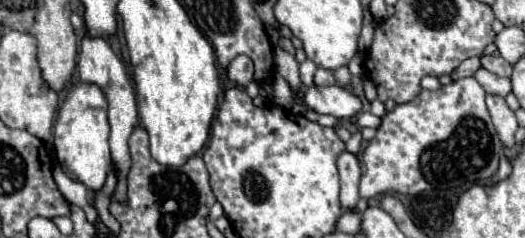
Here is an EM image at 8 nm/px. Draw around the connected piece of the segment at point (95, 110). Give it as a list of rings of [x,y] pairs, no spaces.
[[[80,81],[68,91],[54,122],[53,144],[58,163],[73,180],[84,183],[88,189],[100,189],[112,165],[108,142],[110,126],[106,113],[108,101],[104,91],[98,85]]]

